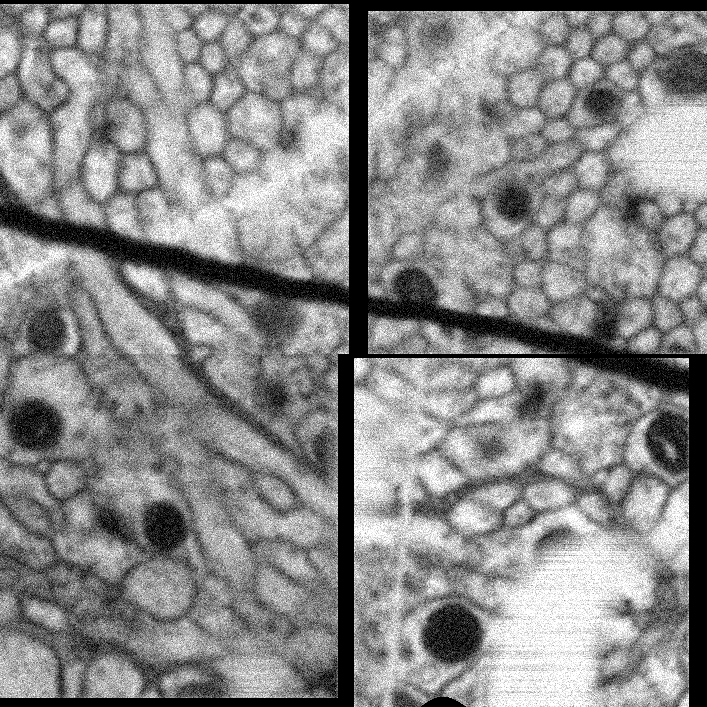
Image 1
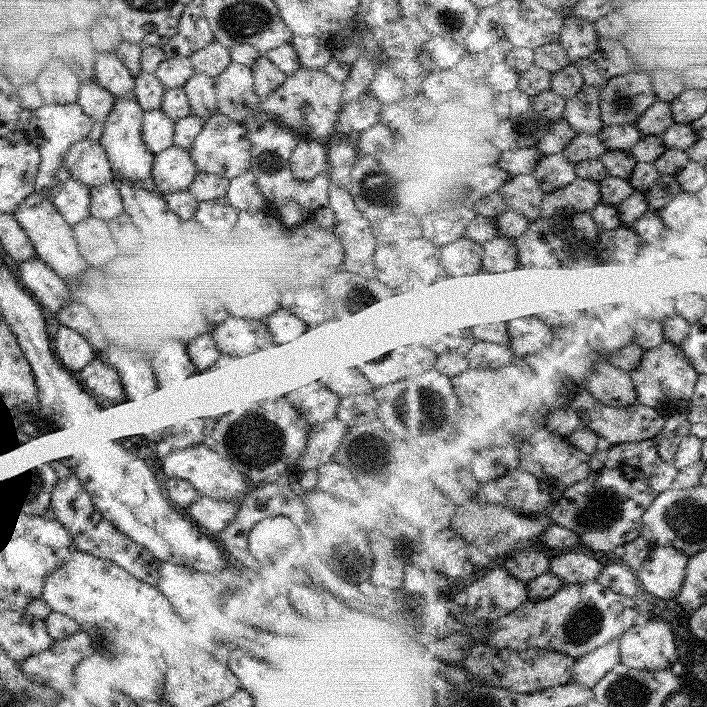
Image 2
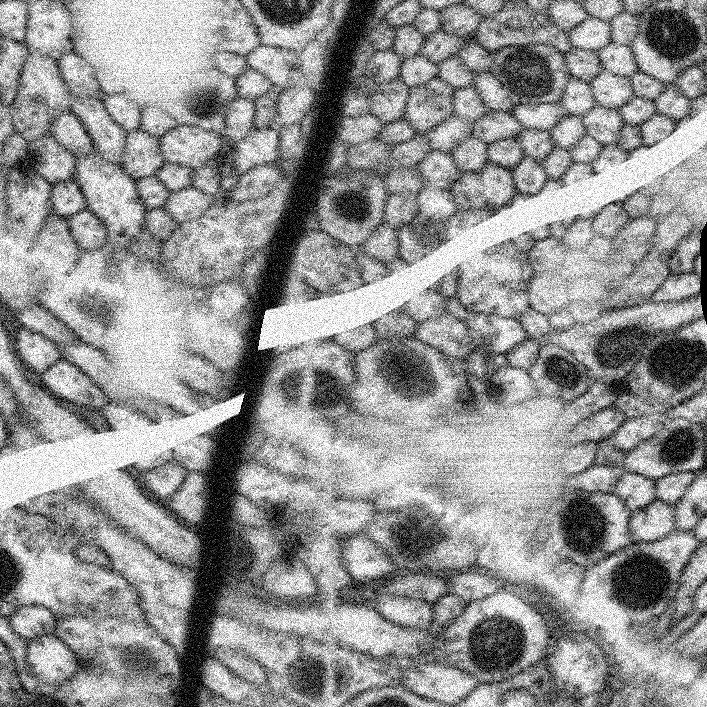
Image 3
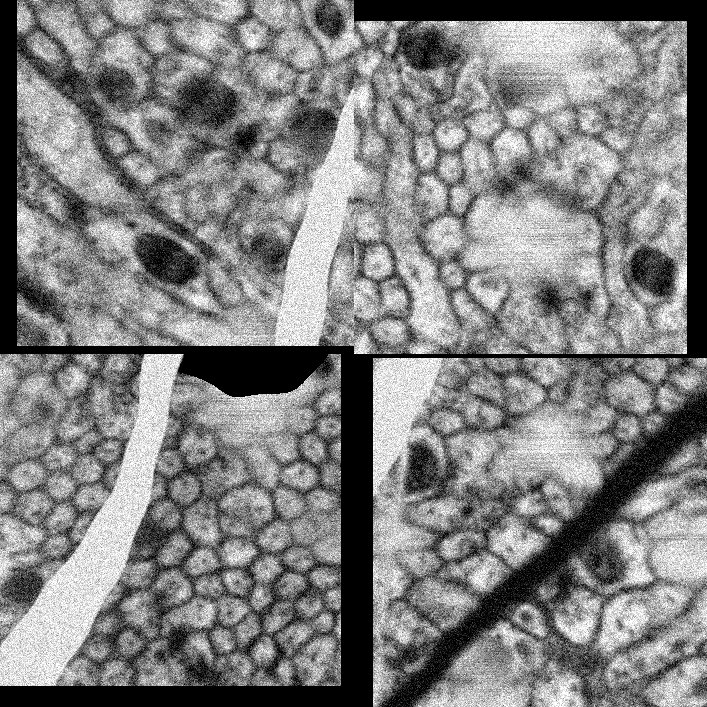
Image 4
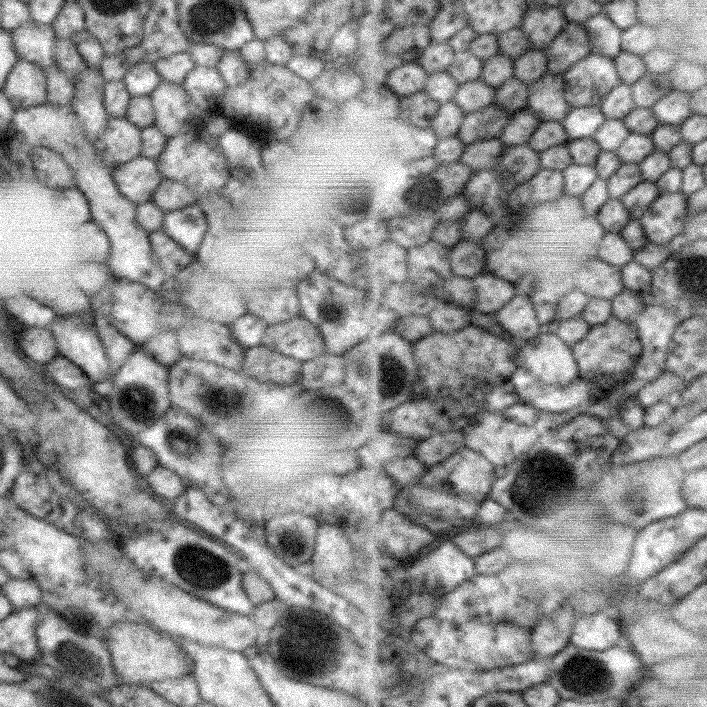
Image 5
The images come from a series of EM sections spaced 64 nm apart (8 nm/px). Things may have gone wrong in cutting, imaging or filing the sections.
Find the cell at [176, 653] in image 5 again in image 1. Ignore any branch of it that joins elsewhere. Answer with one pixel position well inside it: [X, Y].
[166, 589]

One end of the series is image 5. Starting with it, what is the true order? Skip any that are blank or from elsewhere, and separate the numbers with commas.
5, 4, 2, 1, 3

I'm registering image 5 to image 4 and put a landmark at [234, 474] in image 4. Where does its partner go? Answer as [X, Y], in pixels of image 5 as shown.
[578, 45]

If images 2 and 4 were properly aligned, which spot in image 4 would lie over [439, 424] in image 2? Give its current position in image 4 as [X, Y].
[428, 484]

